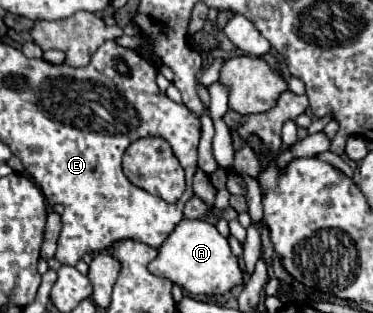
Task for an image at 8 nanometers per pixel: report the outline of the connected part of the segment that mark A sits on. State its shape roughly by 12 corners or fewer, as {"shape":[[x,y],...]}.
{"shape":[[183,219],[147,269],[191,295],[243,281],[215,225]]}

